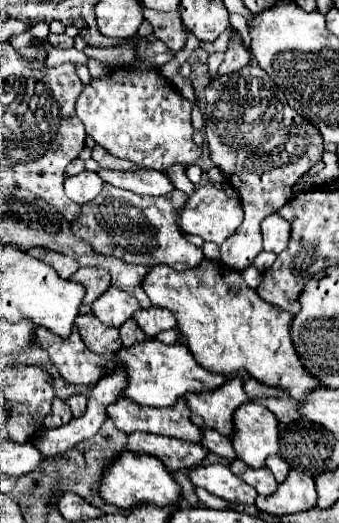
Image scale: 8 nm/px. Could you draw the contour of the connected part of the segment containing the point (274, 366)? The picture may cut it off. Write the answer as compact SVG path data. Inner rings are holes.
M204 259L198 267L186 269L186 271L174 271L166 265L154 265L146 273L142 287L154 307L164 307L174 313L178 321L178 329L184 335L194 359L208 371L224 373L224 375L230 375L236 371L248 371L254 379L270 387L280 387L288 391L300 403L306 399L310 391L320 387L312 375L306 375L306 369L302 367L302 363L298 363L298 355L290 339L290 323L294 315L278 307L272 307L270 303L260 299L258 293L244 283L242 275L226 267L224 263Z

